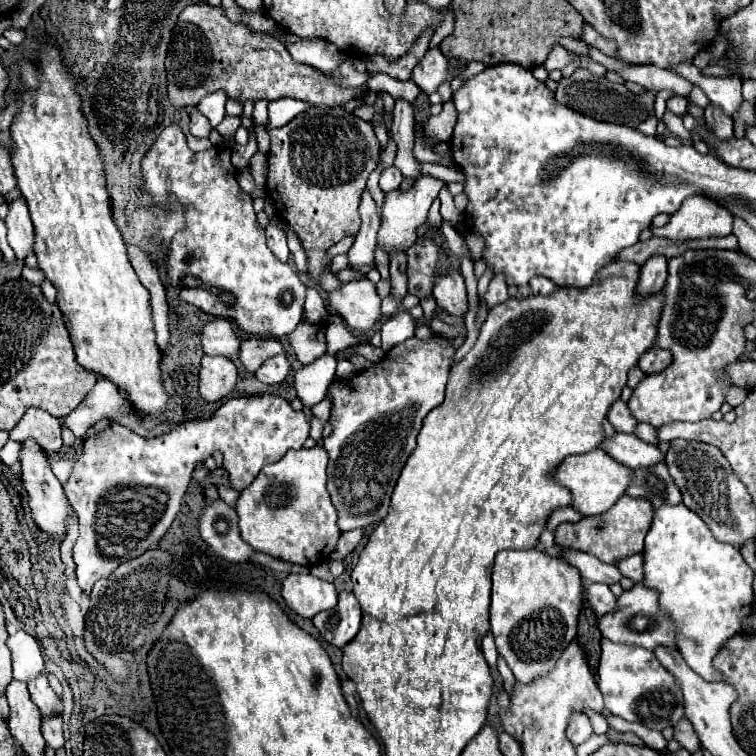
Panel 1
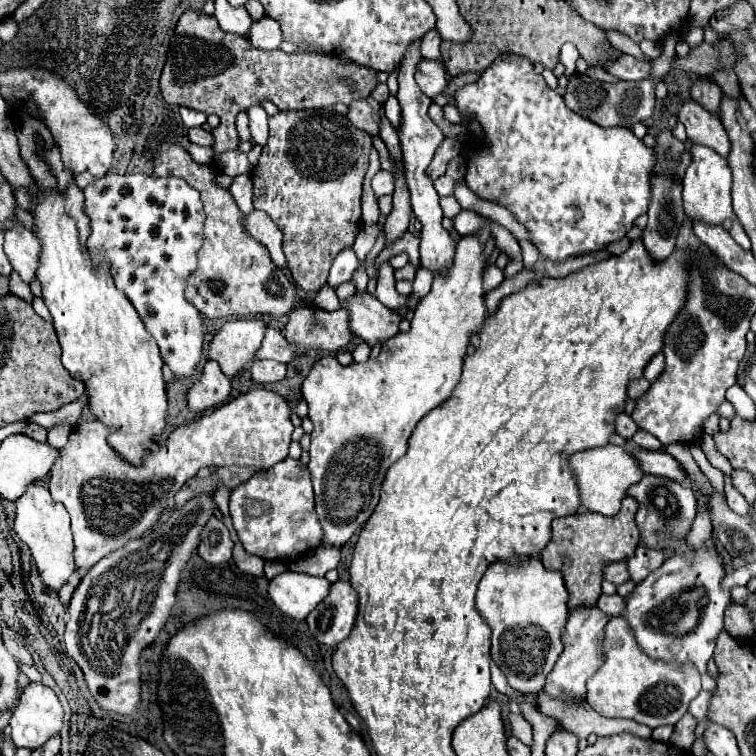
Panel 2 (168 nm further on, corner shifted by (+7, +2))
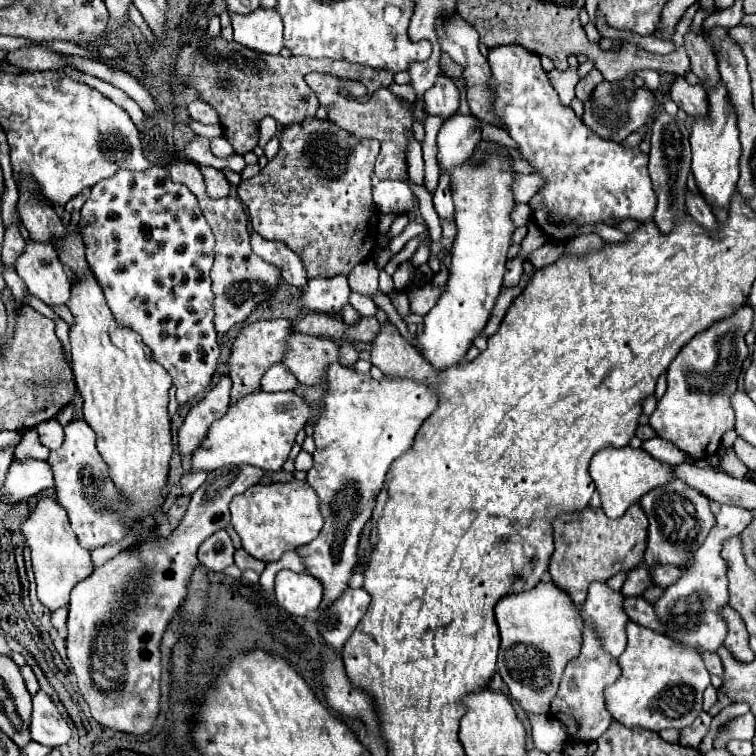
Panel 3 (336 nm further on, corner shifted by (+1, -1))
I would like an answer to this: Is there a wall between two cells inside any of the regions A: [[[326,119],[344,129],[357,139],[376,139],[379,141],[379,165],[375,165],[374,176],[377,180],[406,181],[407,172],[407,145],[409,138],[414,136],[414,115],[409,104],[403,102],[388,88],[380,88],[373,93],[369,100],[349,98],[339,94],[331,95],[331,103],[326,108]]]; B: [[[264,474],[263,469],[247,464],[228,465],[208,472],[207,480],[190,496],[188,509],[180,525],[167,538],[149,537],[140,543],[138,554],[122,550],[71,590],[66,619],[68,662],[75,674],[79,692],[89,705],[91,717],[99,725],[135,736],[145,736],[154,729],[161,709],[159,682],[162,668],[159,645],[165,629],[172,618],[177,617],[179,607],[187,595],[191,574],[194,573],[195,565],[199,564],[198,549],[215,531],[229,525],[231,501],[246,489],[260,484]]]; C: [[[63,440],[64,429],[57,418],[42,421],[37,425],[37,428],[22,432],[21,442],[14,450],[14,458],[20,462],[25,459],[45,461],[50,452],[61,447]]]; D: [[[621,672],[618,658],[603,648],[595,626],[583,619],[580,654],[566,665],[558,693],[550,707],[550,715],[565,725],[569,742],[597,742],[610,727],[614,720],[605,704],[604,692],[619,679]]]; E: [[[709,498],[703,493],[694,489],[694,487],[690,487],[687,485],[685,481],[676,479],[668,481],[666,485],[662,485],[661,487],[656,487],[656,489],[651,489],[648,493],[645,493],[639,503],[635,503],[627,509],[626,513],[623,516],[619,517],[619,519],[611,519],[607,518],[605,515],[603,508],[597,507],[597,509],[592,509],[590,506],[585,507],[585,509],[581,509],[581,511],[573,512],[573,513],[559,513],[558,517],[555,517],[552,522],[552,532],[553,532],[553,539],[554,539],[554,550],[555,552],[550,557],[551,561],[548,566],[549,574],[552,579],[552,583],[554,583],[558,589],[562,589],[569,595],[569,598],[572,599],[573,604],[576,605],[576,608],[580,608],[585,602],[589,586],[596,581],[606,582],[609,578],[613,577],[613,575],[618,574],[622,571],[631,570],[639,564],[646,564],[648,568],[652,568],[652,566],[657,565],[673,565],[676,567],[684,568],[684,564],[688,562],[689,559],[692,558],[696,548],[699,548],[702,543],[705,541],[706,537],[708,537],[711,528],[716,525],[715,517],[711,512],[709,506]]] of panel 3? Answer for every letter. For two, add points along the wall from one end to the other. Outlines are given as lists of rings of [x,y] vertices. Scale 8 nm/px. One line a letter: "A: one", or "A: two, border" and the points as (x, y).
A: one
B: one
C: two, border (36, 428), (37, 439), (49, 452)
D: one
E: two, border (639, 502), (647, 519), (643, 562)

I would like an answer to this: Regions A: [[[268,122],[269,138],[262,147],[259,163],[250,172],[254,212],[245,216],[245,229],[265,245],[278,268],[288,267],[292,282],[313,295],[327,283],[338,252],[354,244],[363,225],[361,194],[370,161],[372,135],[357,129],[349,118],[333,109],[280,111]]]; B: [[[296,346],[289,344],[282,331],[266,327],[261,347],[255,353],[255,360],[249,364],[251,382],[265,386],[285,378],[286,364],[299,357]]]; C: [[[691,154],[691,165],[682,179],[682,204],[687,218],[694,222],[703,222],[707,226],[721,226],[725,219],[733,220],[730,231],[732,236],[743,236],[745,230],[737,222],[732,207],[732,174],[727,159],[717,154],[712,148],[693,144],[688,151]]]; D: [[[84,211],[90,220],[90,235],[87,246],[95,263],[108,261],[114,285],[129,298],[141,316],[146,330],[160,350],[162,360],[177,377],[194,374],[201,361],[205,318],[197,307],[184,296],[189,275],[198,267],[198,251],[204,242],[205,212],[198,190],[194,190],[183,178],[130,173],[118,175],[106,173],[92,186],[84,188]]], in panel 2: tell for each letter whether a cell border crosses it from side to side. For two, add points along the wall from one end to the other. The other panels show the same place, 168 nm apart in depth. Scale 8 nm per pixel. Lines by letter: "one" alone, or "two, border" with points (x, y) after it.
A: two, border (254, 210), (263, 210), (278, 227), (281, 233), (281, 248), (287, 266)
B: two, border (255, 359), (269, 358), (280, 361), (285, 365)
C: one
D: one

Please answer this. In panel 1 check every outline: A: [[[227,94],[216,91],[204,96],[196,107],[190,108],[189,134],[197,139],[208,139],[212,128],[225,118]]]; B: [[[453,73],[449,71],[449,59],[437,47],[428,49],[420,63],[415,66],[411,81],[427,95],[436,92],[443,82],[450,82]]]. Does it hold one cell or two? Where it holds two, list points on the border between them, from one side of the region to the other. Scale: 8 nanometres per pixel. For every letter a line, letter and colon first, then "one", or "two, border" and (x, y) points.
A: two, border (195, 107), (205, 117), (212, 127)
B: one

